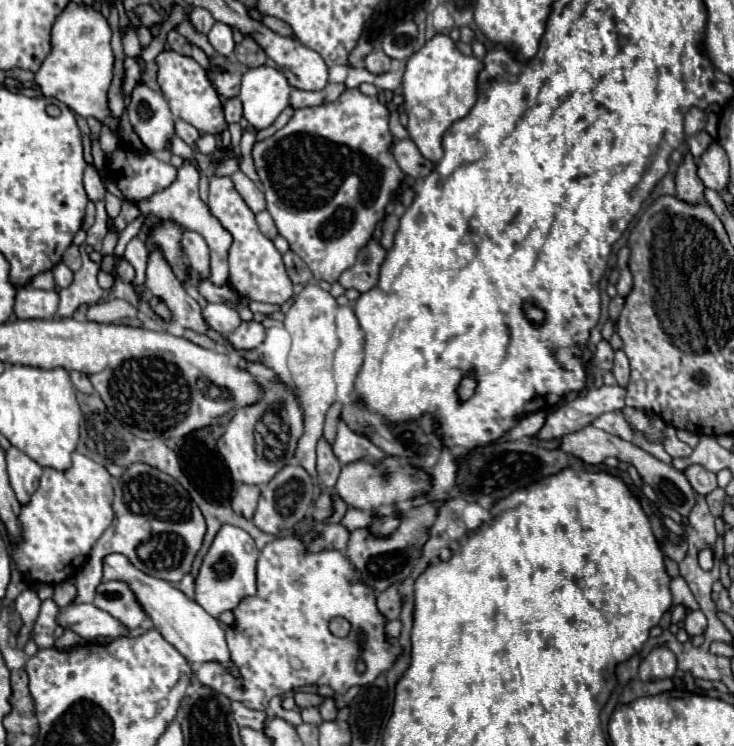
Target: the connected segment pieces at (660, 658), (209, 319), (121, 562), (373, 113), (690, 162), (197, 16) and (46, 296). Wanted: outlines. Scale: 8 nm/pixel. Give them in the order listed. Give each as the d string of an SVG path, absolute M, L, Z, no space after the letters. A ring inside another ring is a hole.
M655 648L649 652L647 658L643 658L639 666L639 678L643 682L673 678L675 670L677 670L675 654L669 648Z
M207 304L207 308L203 308L203 320L207 328L217 334L229 334L231 330L235 330L235 326L241 324L237 310L225 304Z
M111 554L103 560L103 580L119 580L119 578L125 582L131 582L131 590L135 590L135 594L139 594L139 602L143 602L143 608L147 610L153 626L189 662L195 662L195 664L219 662L223 668L229 670L229 674L233 678L241 676L237 666L231 660L231 652L225 642L223 626L215 618L211 618L199 604L195 604L191 598L187 598L181 590L177 590L169 582L143 574L141 570L131 566L131 562L127 562L127 558L123 558L121 554Z
M357 88L355 90L345 90L337 102L329 102L329 104L323 104L323 106L313 106L313 108L299 108L293 112L291 120L281 128L277 130L271 138L267 140L257 140L253 144L253 162L255 162L255 168L257 168L257 174L259 174L259 180L265 188L265 198L267 198L267 210L269 214L273 216L273 222L279 230L279 234L289 242L291 250L303 258L303 262L309 266L309 270L313 272L313 278L317 282L321 280L327 280L327 282L337 282L339 280L339 274L343 270L347 270L347 266L351 266L351 262L355 262L355 254L359 252L359 246L363 246L363 242L367 242L367 238L371 238L377 222L383 218L383 212L385 212L385 206L391 198L391 192L401 184L401 180L405 178L405 174L401 172L401 168L397 166L393 154L391 154L391 144L393 144L393 136L389 132L389 110L385 104L379 102L377 96L363 96Z
M685 152L685 158L677 170L675 182L677 182L677 198L679 200L683 200L687 204L705 202L705 194L703 194L705 186L697 176L697 166L689 152Z
M193 8L191 10L191 14L189 14L189 20L193 22L193 26L199 30L199 32L209 32L211 30L211 26L215 24L215 18L211 16L211 12L209 10L205 10L205 8Z
M21 288L15 296L15 316L21 320L27 318L53 318L59 306L57 290L33 290Z

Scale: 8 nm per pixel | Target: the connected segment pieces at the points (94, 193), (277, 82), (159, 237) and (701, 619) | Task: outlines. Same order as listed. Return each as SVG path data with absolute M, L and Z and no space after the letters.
M87 164L83 184L85 184L85 192L87 192L89 200L93 200L93 202L101 200L103 186L101 186L101 178L99 178L99 174L97 174L97 170L95 170L95 166L93 166L93 164Z
M271 66L249 68L241 84L243 116L255 130L263 130L275 122L275 118L289 104L291 86L285 74Z
M163 222L163 226L153 228L153 232L147 236L147 248L151 248L153 244L159 244L163 248L165 260L171 264L175 276L179 280L185 278L185 262L183 262L183 250L181 250L181 242L179 242L179 234L181 228L175 226L173 222Z
M695 610L691 612L687 618L685 618L685 630L687 634L693 638L693 636L699 636L699 634L705 634L707 630L707 618L701 610Z

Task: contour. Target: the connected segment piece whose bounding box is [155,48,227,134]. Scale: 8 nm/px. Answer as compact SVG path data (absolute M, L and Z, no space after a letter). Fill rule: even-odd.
M165 48L155 58L155 64L157 64L159 88L161 88L163 96L169 100L169 108L171 108L173 116L189 122L199 132L219 134L227 126L227 122L223 118L223 108L221 108L219 98L217 98L217 92L215 92L207 72L205 72L205 68L197 60Z

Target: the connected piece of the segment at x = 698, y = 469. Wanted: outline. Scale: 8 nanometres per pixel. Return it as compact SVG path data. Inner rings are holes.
M689 466L685 470L685 476L689 480L689 484L693 486L693 490L701 496L707 496L711 490L717 488L717 476L709 470L705 470L703 466Z

